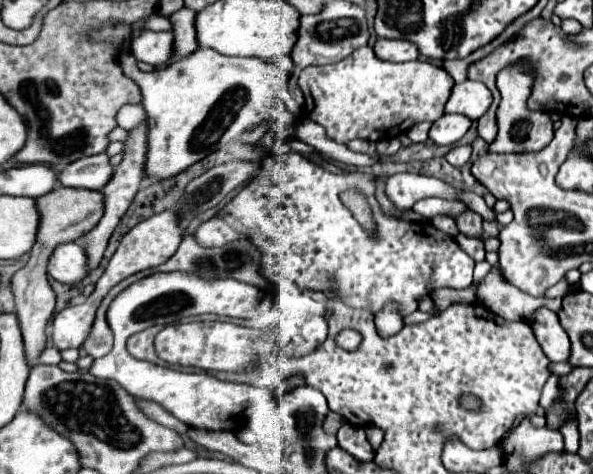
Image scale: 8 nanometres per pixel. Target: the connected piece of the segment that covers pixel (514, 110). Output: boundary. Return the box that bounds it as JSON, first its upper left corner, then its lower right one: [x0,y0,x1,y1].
[490,60,554,154]

